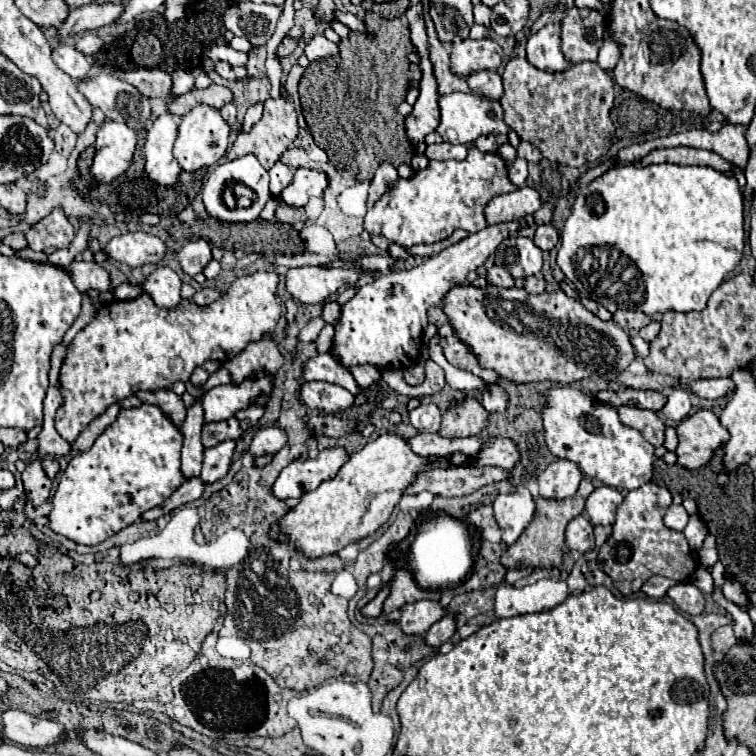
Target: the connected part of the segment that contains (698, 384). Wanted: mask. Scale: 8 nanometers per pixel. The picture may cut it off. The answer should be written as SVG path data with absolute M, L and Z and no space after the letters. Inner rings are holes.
M704 378L694 380L692 386L688 386L686 390L700 398L722 398L726 394L732 394L734 382L730 378Z

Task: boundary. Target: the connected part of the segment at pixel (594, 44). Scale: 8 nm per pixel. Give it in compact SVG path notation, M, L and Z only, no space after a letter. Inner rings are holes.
M570 8L562 18L562 52L570 64L596 60L604 42L606 18L598 10Z

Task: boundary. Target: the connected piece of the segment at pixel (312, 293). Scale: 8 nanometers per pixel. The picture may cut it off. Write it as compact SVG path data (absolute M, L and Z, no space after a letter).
M302 266L290 268L286 276L288 292L304 304L320 304L336 294L342 286L352 286L358 280L356 268L320 268Z

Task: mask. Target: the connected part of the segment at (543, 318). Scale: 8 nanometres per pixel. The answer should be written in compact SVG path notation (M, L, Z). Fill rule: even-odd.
M458 284L448 290L444 296L444 314L448 316L450 326L454 328L460 342L464 342L470 352L476 356L482 368L496 370L502 378L512 382L538 382L552 380L558 384L572 384L576 380L588 378L592 374L618 374L628 368L628 364L636 358L634 348L630 348L630 336L616 322L604 322L586 310L578 300L568 298L564 292L542 292L528 294L524 288L496 288L488 284L486 288L476 288L472 284ZM550 324L566 324L572 328L592 328L598 334L544 334L544 326Z

